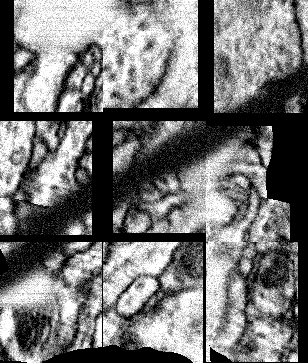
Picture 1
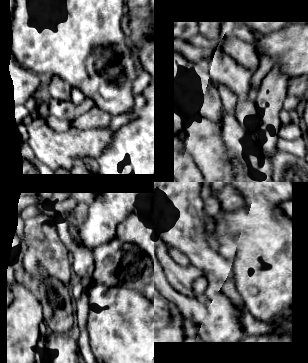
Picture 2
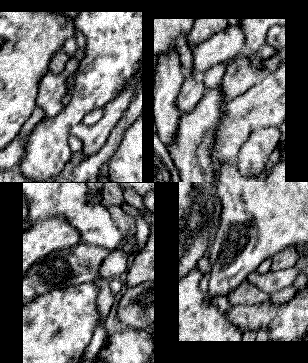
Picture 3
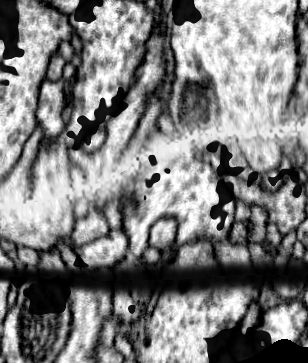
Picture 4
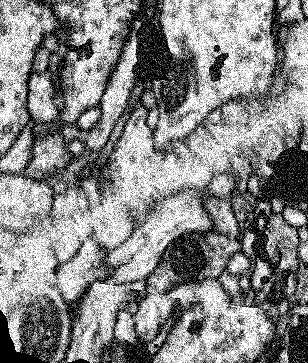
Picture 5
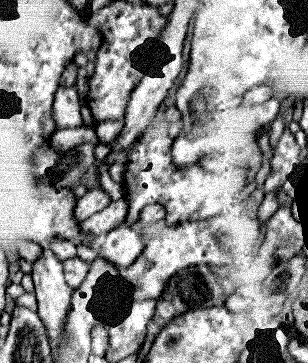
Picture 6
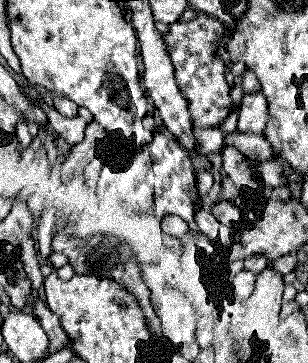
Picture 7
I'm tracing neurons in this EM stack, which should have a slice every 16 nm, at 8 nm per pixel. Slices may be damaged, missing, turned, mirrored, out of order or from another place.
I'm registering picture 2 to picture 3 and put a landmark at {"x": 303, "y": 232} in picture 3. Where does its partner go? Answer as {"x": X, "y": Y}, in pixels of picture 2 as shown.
{"x": 46, "y": 64}

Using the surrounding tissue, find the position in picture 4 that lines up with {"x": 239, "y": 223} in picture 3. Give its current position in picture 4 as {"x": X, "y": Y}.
{"x": 195, "y": 81}

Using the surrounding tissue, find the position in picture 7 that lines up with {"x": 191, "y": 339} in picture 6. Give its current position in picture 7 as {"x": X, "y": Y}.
{"x": 101, "y": 303}

